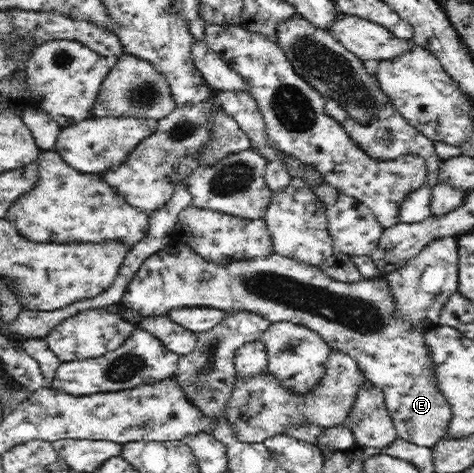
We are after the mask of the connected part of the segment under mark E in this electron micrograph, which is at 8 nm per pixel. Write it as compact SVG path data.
M176 228L168 236L169 241L167 245L161 251L147 258L138 269L138 272L134 275L134 278L130 280L130 284L126 287L126 292L122 296L120 304L132 313L135 313L139 317L142 316L161 316L169 314L174 309L183 307L213 307L218 308L226 312L228 315L236 314L240 311L254 314L256 317L262 317L270 323L276 323L284 321L304 324L304 326L310 328L314 332L318 332L318 335L329 345L330 348L337 348L340 352L348 354L354 358L354 361L358 364L360 371L363 372L363 376L372 381L378 388L382 389L385 407L388 414L392 419L393 427L397 433L397 437L402 438L414 444L415 446L426 447L432 449L441 439L448 436L450 430L449 426L452 422L453 410L452 405L448 402L446 395L439 387L438 379L436 379L436 367L434 367L434 359L432 359L432 353L430 347L426 345L426 334L429 330L424 325L424 320L420 325L414 325L412 320L408 317L404 317L400 311L398 311L398 302L396 297L390 288L390 283L386 276L372 277L359 280L358 282L338 282L322 272L316 265L308 264L300 260L296 260L292 257L282 256L276 252L266 254L266 256L254 256L254 258L234 258L224 260L206 260L206 257L198 254L193 248L190 248L184 240L182 240L182 232Z

